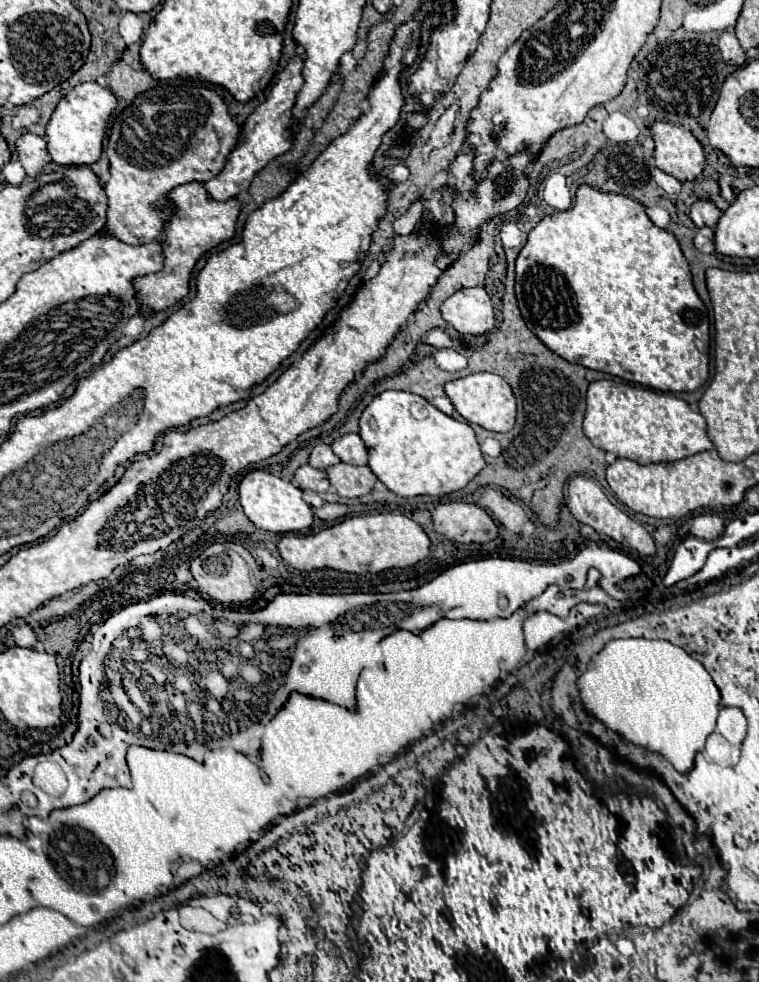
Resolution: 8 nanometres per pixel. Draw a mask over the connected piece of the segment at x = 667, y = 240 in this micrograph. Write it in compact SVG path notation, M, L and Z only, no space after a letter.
M582 184L576 192L576 202L570 210L544 216L538 222L538 226L528 234L528 242L516 258L516 298L518 298L520 312L528 328L552 352L556 352L568 362L578 362L586 368L600 370L612 376L620 376L628 382L636 382L636 384L642 384L642 386L648 386L660 392L690 392L690 390L702 388L708 380L708 374L710 374L710 320L708 320L708 310L704 302L698 298L698 292L694 290L690 264L686 256L682 254L678 238L674 238L674 234L670 234L668 230L658 228L646 214L646 208L640 202L634 202L634 198L630 196L600 192L592 186Z

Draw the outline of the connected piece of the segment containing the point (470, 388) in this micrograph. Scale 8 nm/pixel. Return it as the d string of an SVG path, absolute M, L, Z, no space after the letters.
M478 372L478 374L468 374L464 378L452 380L444 386L448 398L452 400L454 408L458 410L458 414L472 424L478 424L486 430L492 432L508 432L514 422L516 422L516 398L512 394L510 384L492 372Z

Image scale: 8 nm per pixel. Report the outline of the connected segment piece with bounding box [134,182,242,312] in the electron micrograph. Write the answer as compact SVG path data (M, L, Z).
M190 182L174 188L168 198L178 206L176 214L170 218L170 222L164 224L164 268L156 274L148 274L144 278L134 280L134 288L138 290L140 306L150 306L152 312L166 310L174 306L176 302L184 300L190 294L190 276L196 266L196 262L206 254L208 250L216 248L218 244L230 240L236 236L236 220L242 208L240 198L230 198L226 202L214 202L208 194L202 182Z

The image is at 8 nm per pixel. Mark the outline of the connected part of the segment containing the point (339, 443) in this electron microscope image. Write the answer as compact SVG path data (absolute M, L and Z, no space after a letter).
M344 434L342 438L334 440L332 444L334 454L348 464L366 464L368 462L368 450L366 444L358 434Z

